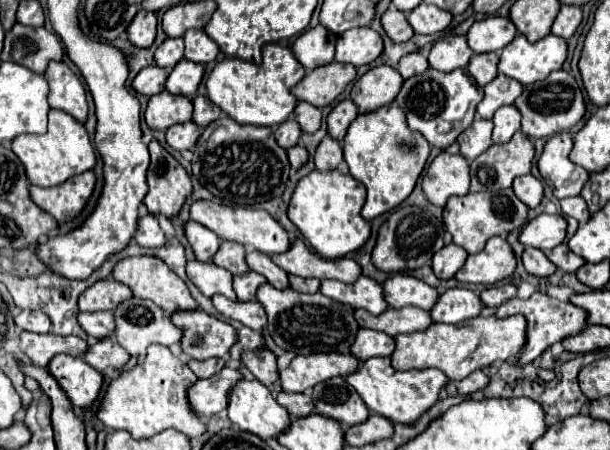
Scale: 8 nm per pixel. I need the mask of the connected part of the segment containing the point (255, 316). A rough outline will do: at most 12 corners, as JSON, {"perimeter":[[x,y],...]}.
{"perimeter":[[214,295],[212,303],[224,317],[250,329],[266,325],[258,301],[230,301]]}

